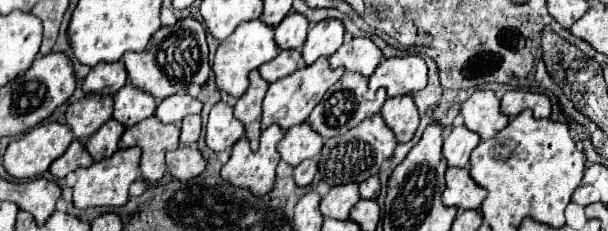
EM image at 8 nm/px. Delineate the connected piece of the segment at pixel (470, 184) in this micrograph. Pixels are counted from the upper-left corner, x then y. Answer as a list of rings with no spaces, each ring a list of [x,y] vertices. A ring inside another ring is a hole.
[[[449,168],[445,178],[447,178],[447,188],[441,196],[445,206],[461,210],[479,210],[487,192],[481,186],[475,186],[475,182],[469,178],[467,168]]]

